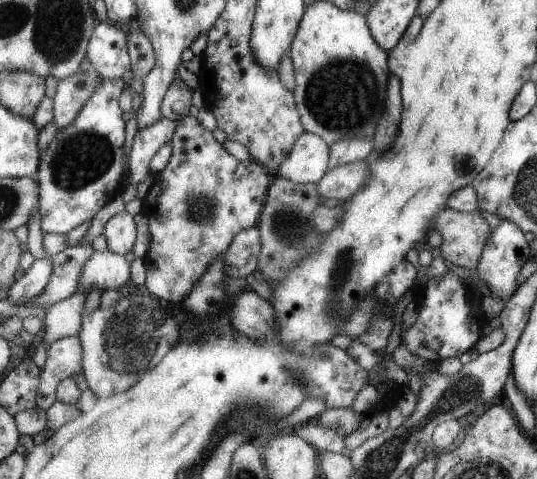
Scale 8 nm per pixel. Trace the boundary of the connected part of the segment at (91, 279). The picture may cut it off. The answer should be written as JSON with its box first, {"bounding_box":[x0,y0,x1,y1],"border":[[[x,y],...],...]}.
{"bounding_box":[78,249,130,295],"border":[[[109,249],[103,253],[94,251],[93,256],[84,264],[78,288],[87,295],[93,285],[102,293],[107,288],[122,287],[130,279],[130,264],[123,254]]]}

